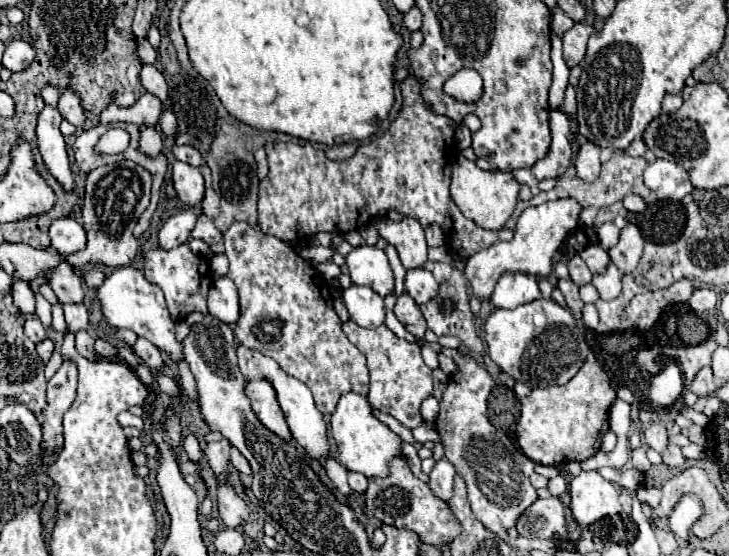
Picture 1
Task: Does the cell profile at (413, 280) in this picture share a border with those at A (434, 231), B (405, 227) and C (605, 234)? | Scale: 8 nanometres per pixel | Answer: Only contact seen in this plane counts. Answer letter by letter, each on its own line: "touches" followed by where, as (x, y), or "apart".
A: apart
B: touches (415, 267)
C: apart

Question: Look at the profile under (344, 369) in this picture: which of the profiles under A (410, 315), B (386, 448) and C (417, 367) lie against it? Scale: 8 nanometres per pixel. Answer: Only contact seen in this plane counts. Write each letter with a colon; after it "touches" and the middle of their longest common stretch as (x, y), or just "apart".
A: apart
B: touches (345, 393)
C: touches (362, 355)

